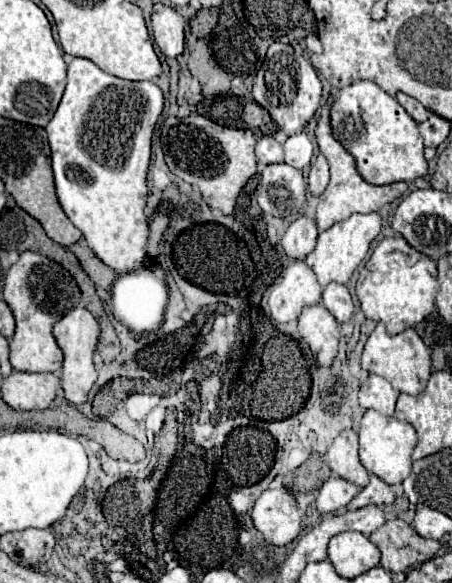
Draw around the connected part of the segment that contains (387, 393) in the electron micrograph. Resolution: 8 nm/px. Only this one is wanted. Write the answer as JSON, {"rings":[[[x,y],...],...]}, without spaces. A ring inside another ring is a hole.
{"rings":[[[369,374],[367,380],[361,384],[361,390],[359,390],[359,404],[363,408],[371,408],[371,410],[377,410],[385,416],[393,416],[395,412],[395,402],[397,402],[397,396],[405,392],[399,392],[395,390],[385,378],[377,376],[377,374]]]}

